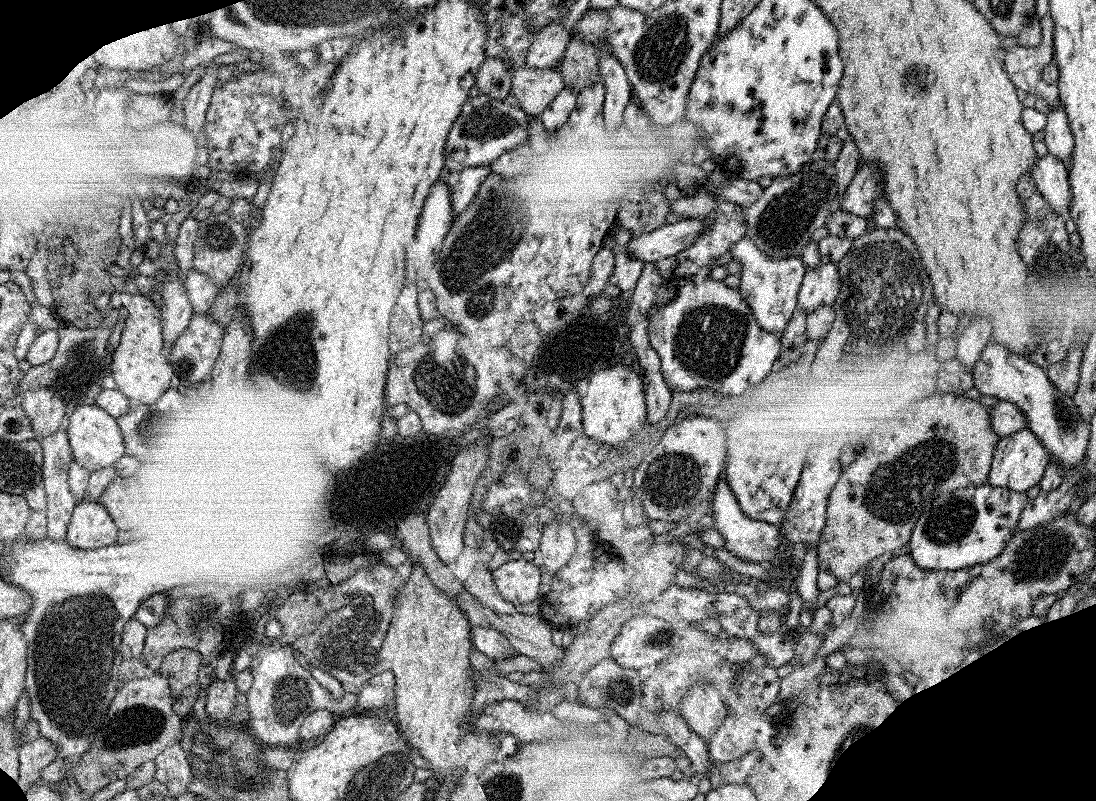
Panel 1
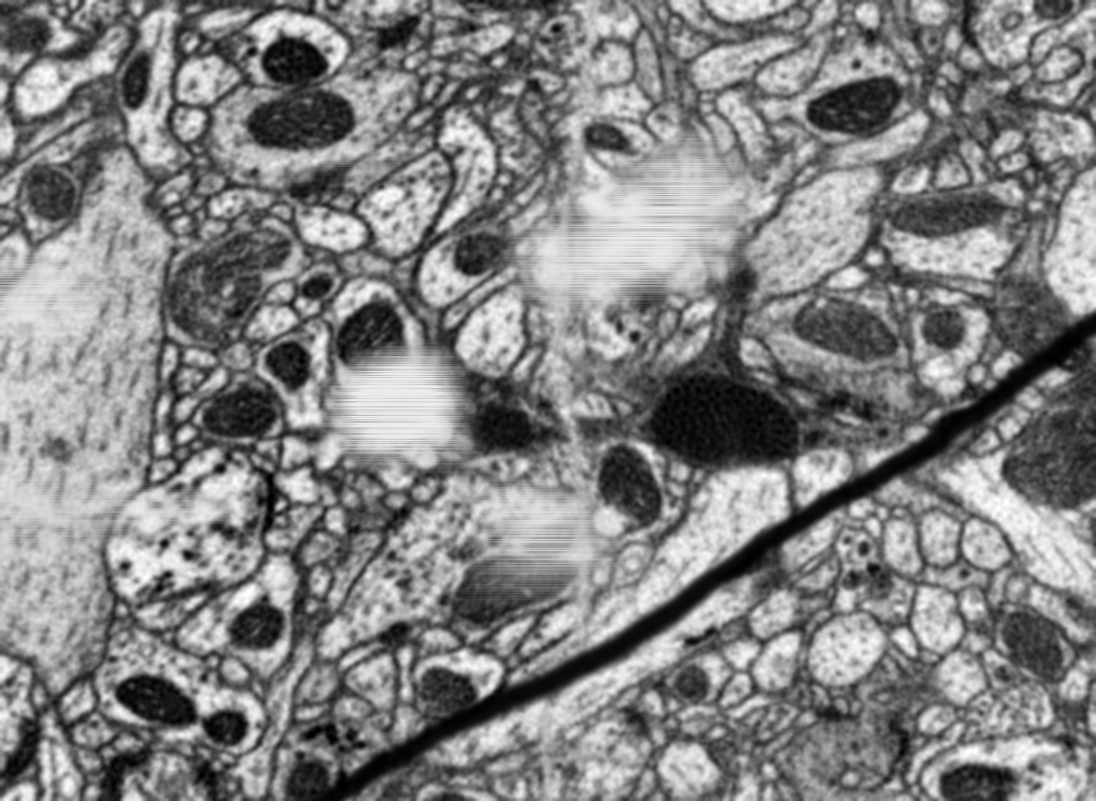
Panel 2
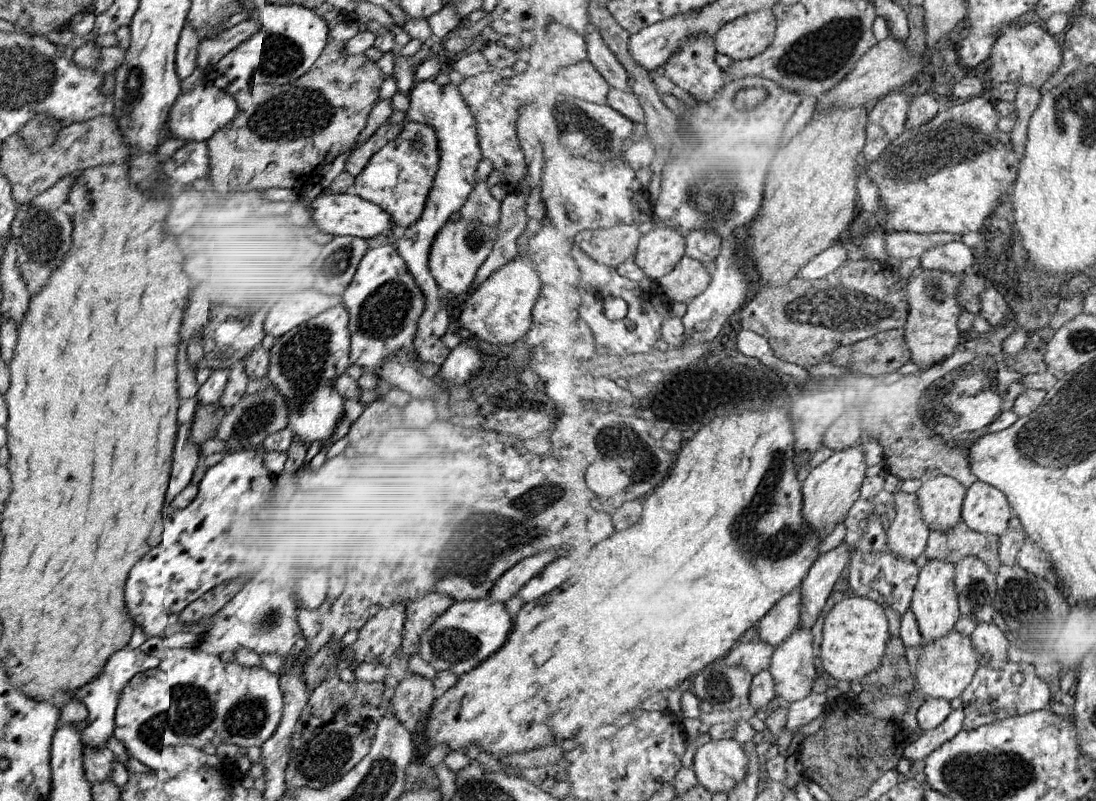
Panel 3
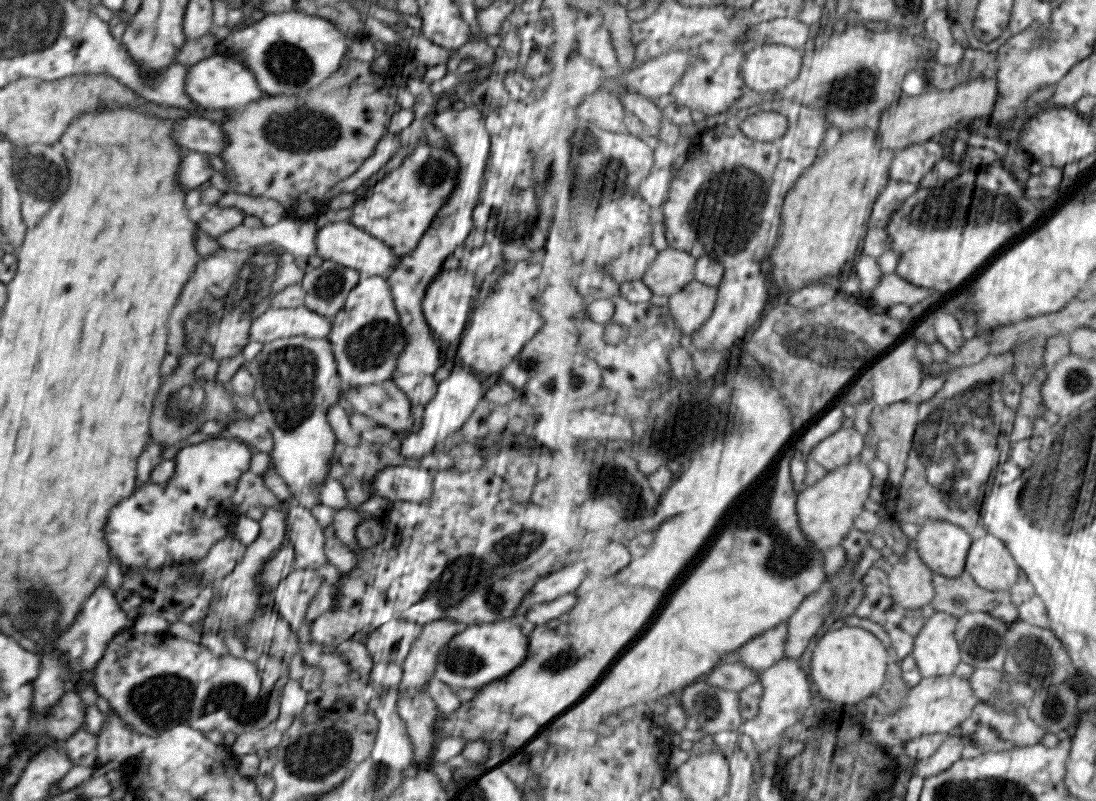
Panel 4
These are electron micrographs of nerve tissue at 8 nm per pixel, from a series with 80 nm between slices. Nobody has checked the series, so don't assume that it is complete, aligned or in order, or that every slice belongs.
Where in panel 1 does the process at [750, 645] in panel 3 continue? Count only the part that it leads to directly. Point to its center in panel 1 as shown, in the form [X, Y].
[201, 289]

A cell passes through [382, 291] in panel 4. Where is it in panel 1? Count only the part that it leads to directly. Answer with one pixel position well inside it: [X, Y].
[706, 335]

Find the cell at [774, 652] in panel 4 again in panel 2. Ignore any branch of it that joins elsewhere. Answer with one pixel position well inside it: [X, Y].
[786, 609]

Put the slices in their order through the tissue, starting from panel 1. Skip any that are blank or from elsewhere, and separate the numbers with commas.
1, 2, 3, 4

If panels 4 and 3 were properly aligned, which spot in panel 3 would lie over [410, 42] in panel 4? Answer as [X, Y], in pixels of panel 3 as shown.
[391, 14]

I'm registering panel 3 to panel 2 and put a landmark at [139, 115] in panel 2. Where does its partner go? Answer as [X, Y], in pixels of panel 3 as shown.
[132, 154]

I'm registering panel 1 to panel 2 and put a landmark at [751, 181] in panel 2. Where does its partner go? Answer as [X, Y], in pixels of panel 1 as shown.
[509, 690]

